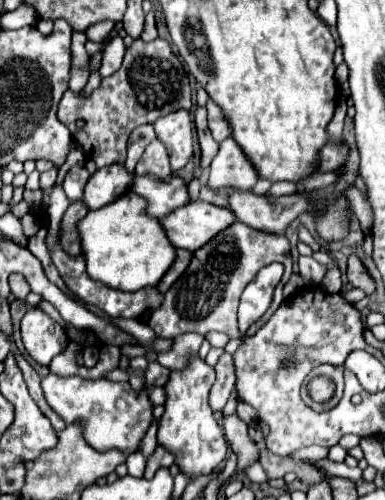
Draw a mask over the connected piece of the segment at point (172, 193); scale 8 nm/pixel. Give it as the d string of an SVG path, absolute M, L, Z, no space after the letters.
M136 174L130 184L130 192L142 196L146 200L146 214L158 220L166 216L166 212L190 202L188 188L178 176L170 176L170 180L158 180L154 176Z

